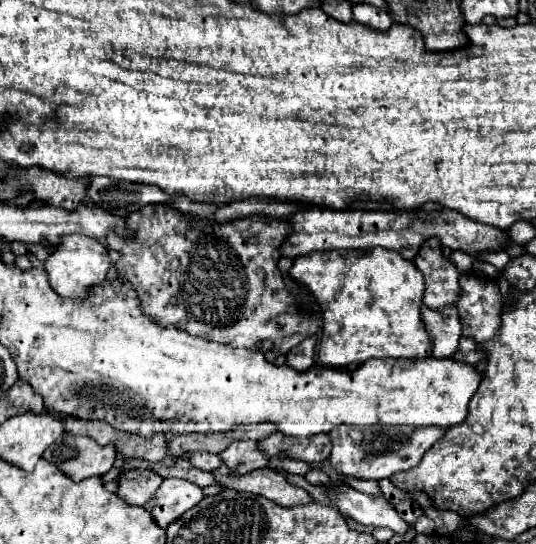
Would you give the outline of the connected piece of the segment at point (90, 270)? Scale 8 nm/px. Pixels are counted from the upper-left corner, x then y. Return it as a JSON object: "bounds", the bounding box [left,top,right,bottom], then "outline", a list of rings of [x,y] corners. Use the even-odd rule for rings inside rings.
{"bounds":[44,234,116,298],"outline":[[[70,234],[70,236],[62,238],[62,242],[56,246],[56,252],[46,258],[44,266],[48,272],[48,280],[50,280],[52,288],[56,290],[56,294],[62,294],[64,298],[82,298],[82,294],[86,294],[86,290],[90,290],[90,286],[102,284],[108,276],[108,270],[116,264],[112,262],[108,248],[102,242],[98,242],[94,238]]]}

